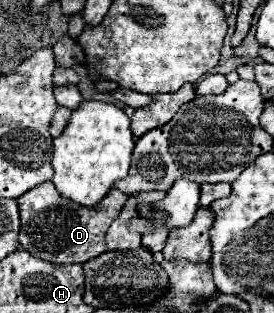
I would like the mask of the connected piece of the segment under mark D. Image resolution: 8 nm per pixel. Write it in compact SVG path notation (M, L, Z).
M43 182L41 186L35 186L35 190L29 190L29 194L23 194L17 200L21 212L19 242L29 254L33 254L39 260L47 260L53 264L87 262L89 258L107 252L105 232L111 226L111 222L121 214L125 202L127 196L121 190L111 188L103 202L99 202L93 208L85 208L63 198L55 190L53 182Z

